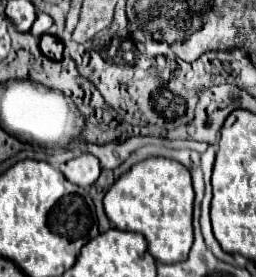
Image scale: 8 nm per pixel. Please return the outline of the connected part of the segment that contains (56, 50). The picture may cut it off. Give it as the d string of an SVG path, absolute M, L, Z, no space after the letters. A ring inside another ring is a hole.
M45 33L45 35L41 37L41 51L43 51L47 57L59 61L59 59L63 57L63 43L61 43L55 35Z

